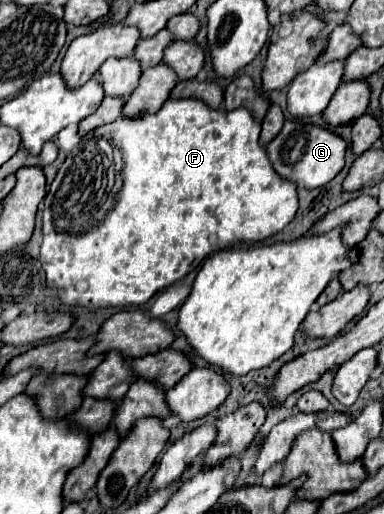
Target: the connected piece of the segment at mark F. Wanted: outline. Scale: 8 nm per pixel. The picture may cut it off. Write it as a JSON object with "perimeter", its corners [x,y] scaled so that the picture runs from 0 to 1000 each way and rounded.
{"perimeter":[[[443,191],[406,222],[375,222],[354,230],[323,226],[286,241],[245,249],[172,304],[115,385],[115,471],[104,482],[104,510],[120,529],[125,556],[172,568],[167,591],[203,588],[229,603],[281,599],[281,595],[370,595],[406,568],[474,545],[490,529],[521,518],[526,506],[552,490],[615,479],[625,471],[677,471],[729,451],[766,424],[776,409],[776,374],[771,374],[776,362],[766,362],[760,354],[740,354],[740,346],[724,346],[724,339],[714,339],[714,323],[703,323],[703,311],[693,307],[693,288],[672,276],[677,249],[682,241],[661,230],[661,222],[651,222],[651,214],[630,210],[557,214],[536,206],[536,198],[526,198],[521,191],[474,191],[474,195]]]}

